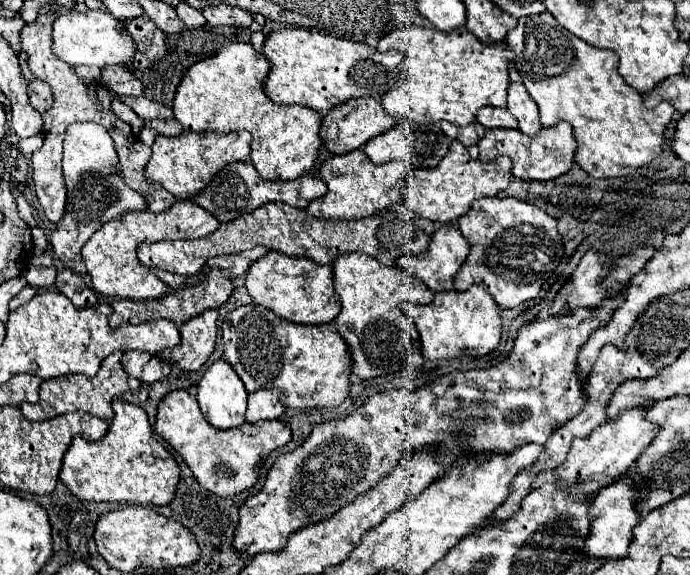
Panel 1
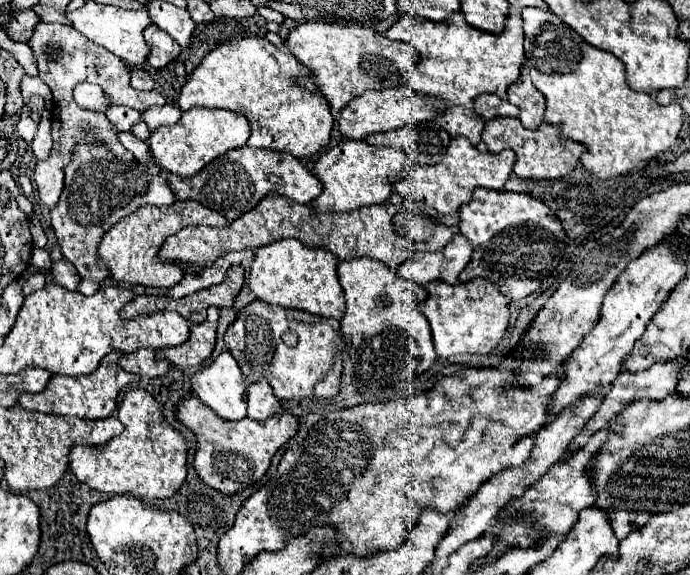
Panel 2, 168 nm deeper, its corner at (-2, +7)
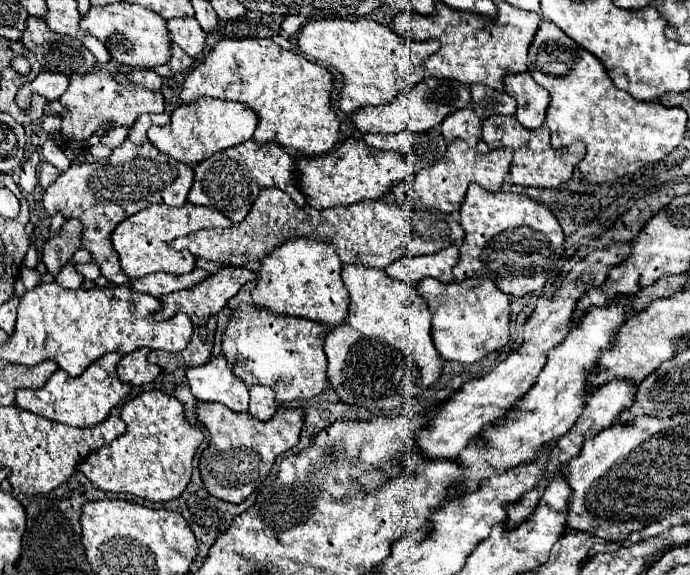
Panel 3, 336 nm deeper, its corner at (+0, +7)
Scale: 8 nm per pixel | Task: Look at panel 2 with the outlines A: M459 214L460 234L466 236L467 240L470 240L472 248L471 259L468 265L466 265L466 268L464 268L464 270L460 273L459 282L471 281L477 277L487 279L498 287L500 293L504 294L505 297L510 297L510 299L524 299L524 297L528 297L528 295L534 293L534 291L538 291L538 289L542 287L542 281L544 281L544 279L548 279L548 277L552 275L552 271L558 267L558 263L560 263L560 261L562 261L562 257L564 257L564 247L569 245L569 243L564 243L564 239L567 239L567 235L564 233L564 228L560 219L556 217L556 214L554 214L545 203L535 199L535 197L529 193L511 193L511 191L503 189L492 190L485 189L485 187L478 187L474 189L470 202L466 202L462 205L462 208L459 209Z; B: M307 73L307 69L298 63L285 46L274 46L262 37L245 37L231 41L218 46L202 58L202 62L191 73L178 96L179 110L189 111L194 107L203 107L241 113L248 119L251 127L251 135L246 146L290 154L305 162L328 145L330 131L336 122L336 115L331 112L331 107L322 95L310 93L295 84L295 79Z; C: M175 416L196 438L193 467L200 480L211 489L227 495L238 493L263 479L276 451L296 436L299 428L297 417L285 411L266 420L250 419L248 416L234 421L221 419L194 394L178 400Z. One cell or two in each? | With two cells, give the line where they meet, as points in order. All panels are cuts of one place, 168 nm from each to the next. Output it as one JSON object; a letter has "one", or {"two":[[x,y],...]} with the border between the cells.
{"A":"one","B":"one","C":"one"}

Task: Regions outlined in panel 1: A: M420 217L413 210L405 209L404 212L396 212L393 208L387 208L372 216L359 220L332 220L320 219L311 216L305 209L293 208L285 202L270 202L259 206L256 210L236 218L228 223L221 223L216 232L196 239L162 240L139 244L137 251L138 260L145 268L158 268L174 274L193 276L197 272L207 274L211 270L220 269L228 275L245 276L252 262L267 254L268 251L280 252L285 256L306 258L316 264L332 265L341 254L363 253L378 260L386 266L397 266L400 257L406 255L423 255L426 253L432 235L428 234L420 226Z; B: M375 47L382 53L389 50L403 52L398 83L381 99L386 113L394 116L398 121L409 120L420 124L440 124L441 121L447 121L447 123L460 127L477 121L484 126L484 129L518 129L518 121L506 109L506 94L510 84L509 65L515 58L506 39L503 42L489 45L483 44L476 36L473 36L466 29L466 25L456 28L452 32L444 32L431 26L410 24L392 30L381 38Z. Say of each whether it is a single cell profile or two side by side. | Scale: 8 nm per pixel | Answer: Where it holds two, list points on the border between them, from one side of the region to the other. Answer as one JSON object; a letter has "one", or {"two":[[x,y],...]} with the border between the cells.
{"A":{"two":[[269,250],[264,246],[255,245],[237,253],[214,255],[205,263],[203,271]]},"B":{"two":[[505,108],[484,105],[475,114],[476,120]]}}

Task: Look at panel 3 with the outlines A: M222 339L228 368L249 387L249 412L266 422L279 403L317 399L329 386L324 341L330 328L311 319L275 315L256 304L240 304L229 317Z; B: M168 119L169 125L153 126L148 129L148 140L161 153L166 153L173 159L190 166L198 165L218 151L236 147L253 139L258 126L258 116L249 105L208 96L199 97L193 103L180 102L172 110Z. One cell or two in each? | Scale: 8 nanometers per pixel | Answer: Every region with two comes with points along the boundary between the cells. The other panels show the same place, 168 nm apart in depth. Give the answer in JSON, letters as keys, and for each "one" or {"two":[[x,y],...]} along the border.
{"A":{"two":[[249,387],[257,383],[268,386],[273,391],[278,403]]},"B":"one"}

